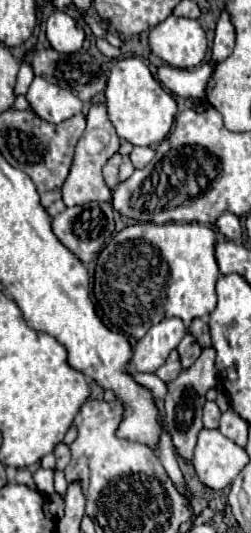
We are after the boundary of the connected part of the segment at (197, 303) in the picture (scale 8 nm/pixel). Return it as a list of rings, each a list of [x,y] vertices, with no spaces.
[[[135,223],[133,227],[125,227],[111,239],[97,259],[93,293],[103,313],[121,333],[133,339],[141,339],[149,327],[167,317],[179,317],[189,323],[195,317],[209,315],[217,305],[215,283],[219,279],[219,265],[215,259],[215,243],[215,229],[199,223]]]

